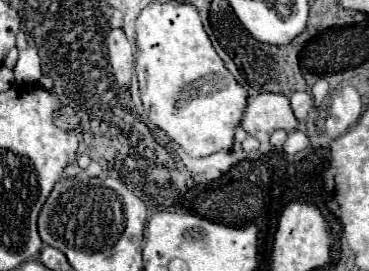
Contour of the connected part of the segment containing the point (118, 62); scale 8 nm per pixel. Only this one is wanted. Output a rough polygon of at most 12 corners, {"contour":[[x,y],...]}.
{"contour":[[124,31],[106,37],[110,65],[120,85],[128,87],[134,51]]}

